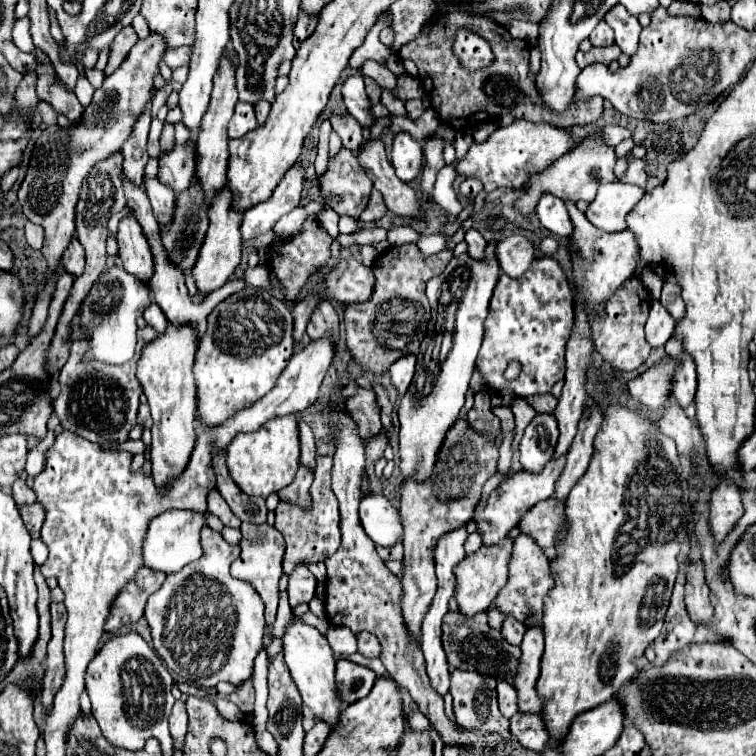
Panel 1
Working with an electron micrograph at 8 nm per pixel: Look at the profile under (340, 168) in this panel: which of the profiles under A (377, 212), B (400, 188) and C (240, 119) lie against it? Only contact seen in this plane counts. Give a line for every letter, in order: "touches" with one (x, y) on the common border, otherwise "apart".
A: touches (366, 203)
B: touches (364, 170)
C: apart

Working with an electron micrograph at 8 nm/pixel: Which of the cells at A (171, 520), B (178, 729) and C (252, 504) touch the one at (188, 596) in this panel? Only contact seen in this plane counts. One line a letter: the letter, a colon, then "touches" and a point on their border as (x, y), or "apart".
A: touches (195, 560)
B: apart
C: apart

